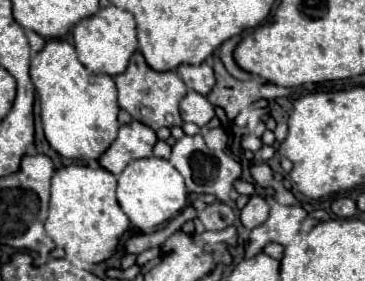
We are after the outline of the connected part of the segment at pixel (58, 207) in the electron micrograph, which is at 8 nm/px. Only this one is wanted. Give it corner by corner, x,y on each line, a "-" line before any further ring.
70,164
54,172
50,194
50,212
44,228
58,246
64,246
68,258
76,256
96,264
114,254
118,238
130,228
130,220
116,200
114,174
104,168

